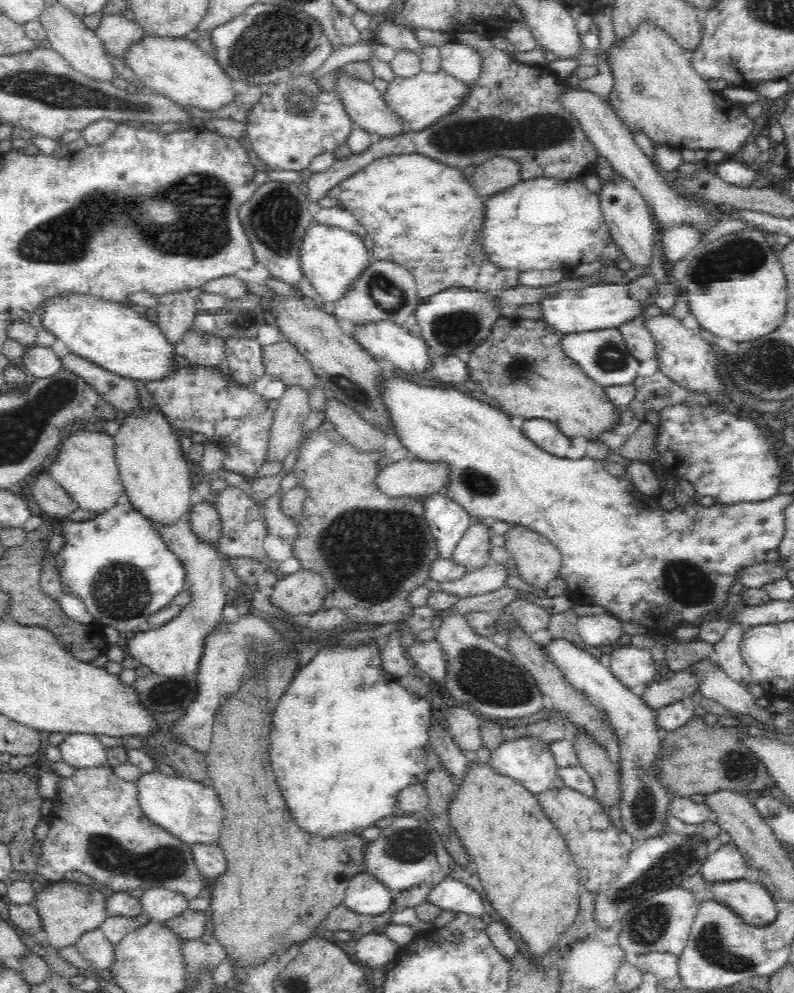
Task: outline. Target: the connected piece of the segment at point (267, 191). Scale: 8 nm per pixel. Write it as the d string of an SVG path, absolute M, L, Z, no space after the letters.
M274 180L259 186L256 193L238 208L238 217L257 262L265 266L272 277L289 284L293 294L303 295L300 282L305 274L300 269L300 246L306 230L317 223L313 212L306 189L299 184Z

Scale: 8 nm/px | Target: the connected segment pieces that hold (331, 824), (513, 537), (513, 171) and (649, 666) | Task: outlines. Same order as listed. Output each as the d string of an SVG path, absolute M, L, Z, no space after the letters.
M376 639L364 644L354 644L354 646L338 645L338 643L326 645L318 650L314 654L314 658L294 674L284 694L277 702L273 712L273 723L269 738L269 757L276 777L276 784L298 827L312 835L331 837L341 832L360 832L369 826L373 826L380 818L396 813L398 793L407 786L422 783L431 770L441 766L440 757L432 748L429 739L430 725L430 702L426 700L425 696L414 695L414 693L400 686L396 677L392 677L392 674L383 670L380 648Z
M519 525L504 536L508 564L516 566L526 583L546 590L553 578L561 577L561 553L544 536Z
M498 155L475 167L470 178L474 190L482 198L499 194L522 180L520 162Z
M616 645L611 653L604 663L624 686L631 689L654 679L656 662L648 649Z

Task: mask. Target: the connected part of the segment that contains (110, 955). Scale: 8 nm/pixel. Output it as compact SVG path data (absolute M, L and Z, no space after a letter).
M99 928L86 931L76 940L75 946L95 970L110 968L114 962L114 945Z

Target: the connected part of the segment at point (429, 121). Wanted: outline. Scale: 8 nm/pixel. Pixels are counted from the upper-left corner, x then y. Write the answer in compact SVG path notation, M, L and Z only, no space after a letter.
M442 70L436 74L421 71L412 78L395 77L382 97L410 130L420 131L455 112L467 100L472 91L471 86L472 84L465 84Z

